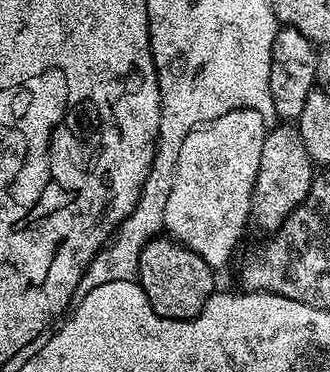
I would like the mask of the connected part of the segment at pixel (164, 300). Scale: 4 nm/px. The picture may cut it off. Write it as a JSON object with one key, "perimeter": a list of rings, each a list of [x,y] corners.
{"perimeter":[[[168,237],[151,239],[144,246],[144,252],[140,254],[139,285],[146,293],[154,313],[158,313],[167,319],[192,319],[198,313],[202,313],[206,301],[214,294],[218,287],[216,279],[212,275],[215,275],[214,268],[206,265],[206,261],[202,261],[202,257],[198,257],[196,253]]]}

